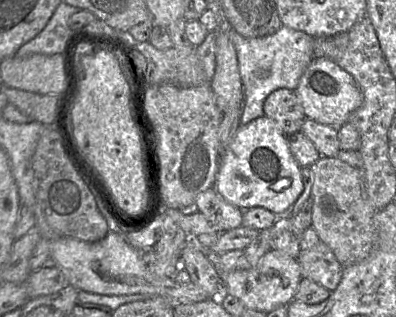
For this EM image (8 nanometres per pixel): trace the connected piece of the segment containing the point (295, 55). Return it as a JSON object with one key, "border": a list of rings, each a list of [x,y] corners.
{"border":[[[283,25],[274,34],[258,38],[245,38],[231,28],[230,38],[235,47],[244,87],[240,125],[245,125],[264,116],[264,101],[273,91],[296,89],[302,74],[313,60],[315,39],[304,32]]]}

